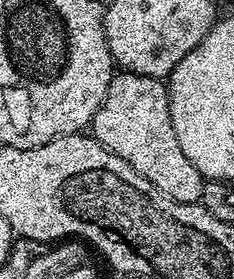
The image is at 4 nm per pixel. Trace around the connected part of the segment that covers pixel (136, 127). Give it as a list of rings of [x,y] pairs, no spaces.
[[[127,71],[115,74],[102,107],[92,117],[91,136],[102,147],[116,153],[127,165],[134,167],[142,179],[154,183],[162,195],[178,203],[199,202],[206,178],[186,159],[186,151],[178,143],[174,123],[170,119],[168,86],[161,78],[147,77]]]

